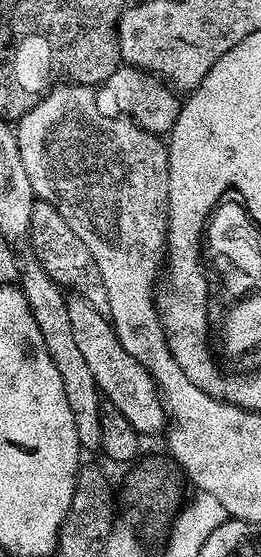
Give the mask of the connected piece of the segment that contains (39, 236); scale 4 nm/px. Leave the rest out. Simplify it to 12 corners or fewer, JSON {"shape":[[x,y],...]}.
{"shape":[[34,204],[29,235],[62,290],[108,310],[107,287],[87,243],[55,207]]}

